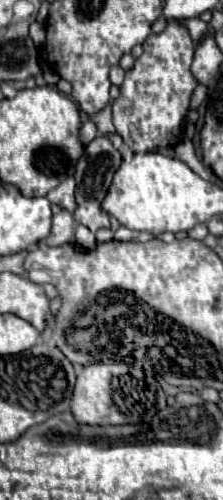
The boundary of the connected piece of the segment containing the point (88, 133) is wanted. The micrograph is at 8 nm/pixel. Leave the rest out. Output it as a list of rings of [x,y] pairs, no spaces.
[[[93,121],[83,123],[83,127],[81,127],[81,141],[83,141],[85,145],[89,145],[97,135],[99,135],[99,129],[97,129],[97,125],[95,125]]]

